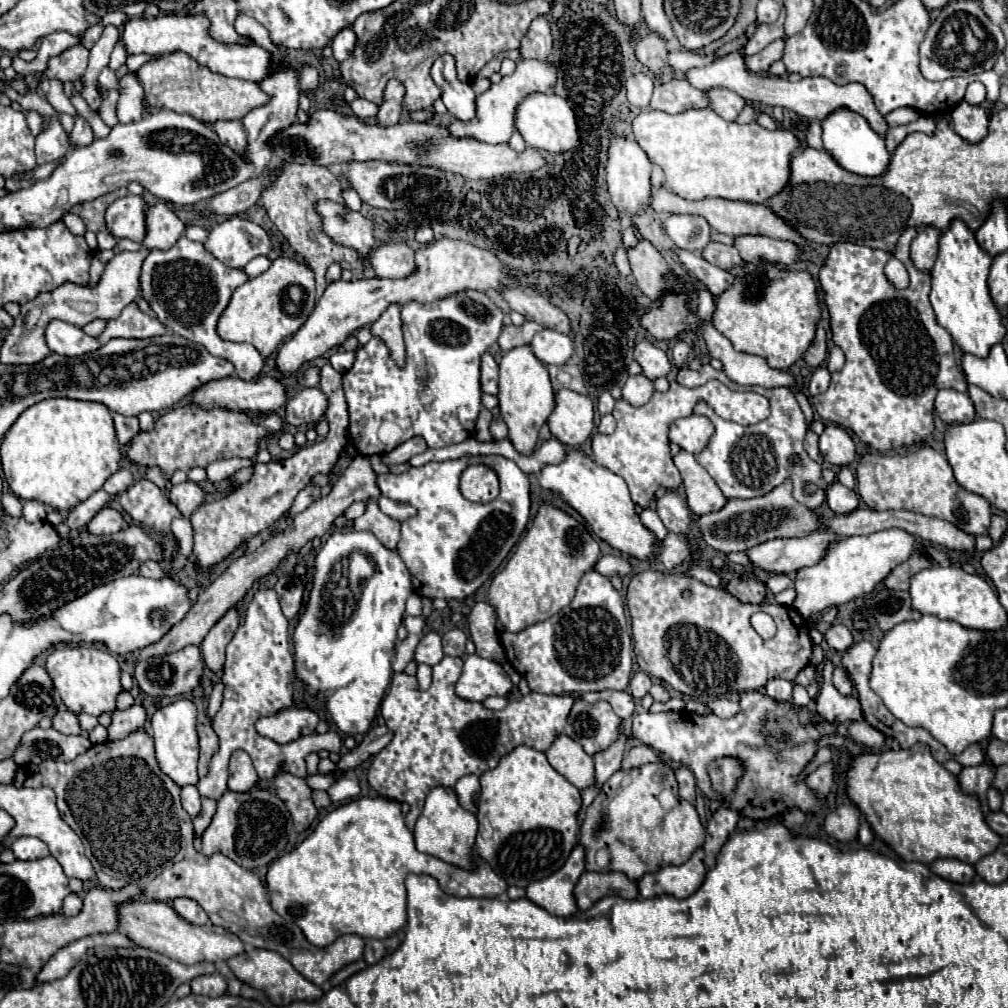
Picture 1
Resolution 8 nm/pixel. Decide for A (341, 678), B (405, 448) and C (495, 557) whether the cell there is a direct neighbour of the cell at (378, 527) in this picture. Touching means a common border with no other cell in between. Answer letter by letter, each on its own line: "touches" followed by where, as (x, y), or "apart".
A: touches (374, 536)
B: apart
C: touches (399, 535)

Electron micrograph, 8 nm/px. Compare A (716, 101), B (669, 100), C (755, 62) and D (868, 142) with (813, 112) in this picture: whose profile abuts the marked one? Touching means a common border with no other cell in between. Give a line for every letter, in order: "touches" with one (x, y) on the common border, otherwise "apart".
A: touches (729, 89)
B: touches (691, 84)
C: touches (748, 69)
D: touches (858, 114)

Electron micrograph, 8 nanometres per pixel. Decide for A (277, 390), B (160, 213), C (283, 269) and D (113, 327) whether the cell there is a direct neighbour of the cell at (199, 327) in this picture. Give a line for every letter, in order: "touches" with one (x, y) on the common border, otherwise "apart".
A: touches (246, 380)
B: touches (167, 248)
C: touches (233, 340)
D: touches (161, 323)

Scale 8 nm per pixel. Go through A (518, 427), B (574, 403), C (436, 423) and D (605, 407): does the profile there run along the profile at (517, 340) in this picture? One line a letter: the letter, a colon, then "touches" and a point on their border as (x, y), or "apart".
A: touches (515, 347)
B: apart
C: touches (500, 333)
D: apart

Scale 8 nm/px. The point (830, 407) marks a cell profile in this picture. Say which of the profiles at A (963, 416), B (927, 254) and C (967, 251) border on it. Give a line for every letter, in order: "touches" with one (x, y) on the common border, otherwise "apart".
A: touches (940, 390)
B: touches (910, 257)
C: touches (934, 311)

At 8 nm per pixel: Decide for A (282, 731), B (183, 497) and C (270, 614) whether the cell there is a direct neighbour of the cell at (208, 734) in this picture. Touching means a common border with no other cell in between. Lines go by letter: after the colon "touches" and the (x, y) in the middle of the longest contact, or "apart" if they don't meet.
A: apart
B: apart
C: touches (214, 751)

